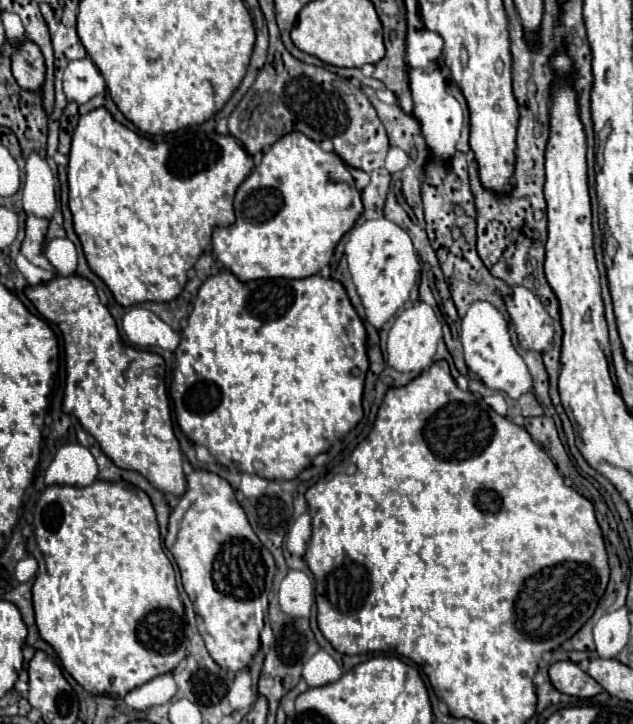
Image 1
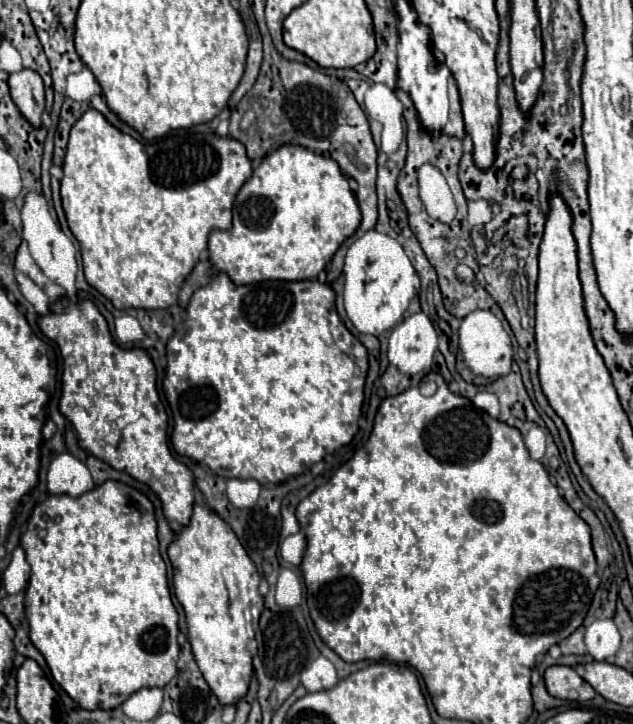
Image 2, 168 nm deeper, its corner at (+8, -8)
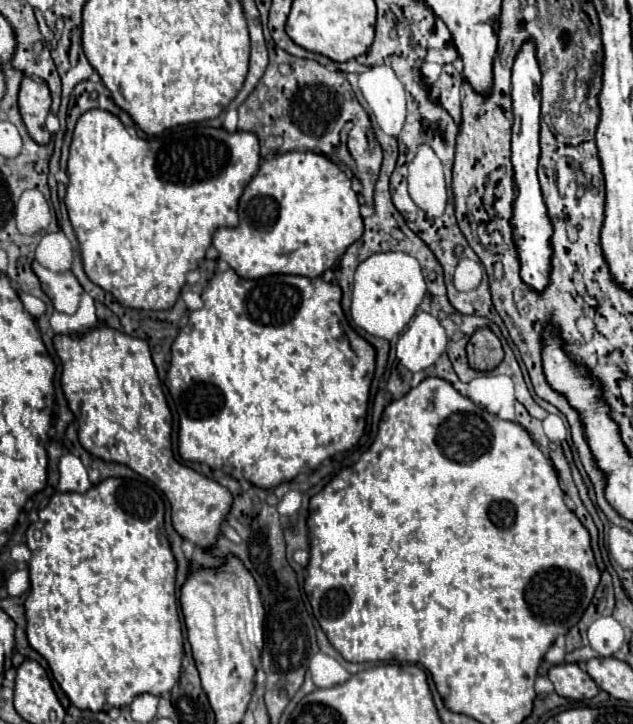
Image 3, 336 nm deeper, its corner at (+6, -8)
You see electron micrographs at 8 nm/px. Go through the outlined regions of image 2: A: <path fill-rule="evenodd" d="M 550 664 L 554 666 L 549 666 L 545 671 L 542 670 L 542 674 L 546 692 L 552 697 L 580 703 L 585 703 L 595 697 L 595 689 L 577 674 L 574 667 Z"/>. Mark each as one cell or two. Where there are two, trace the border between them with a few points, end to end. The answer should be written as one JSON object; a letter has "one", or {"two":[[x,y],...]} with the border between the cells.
{"A":"one"}

